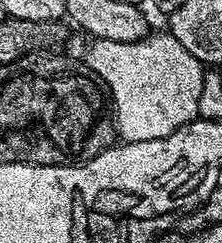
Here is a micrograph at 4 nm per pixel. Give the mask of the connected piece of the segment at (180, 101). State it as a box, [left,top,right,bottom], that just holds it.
[84,32,206,142]

